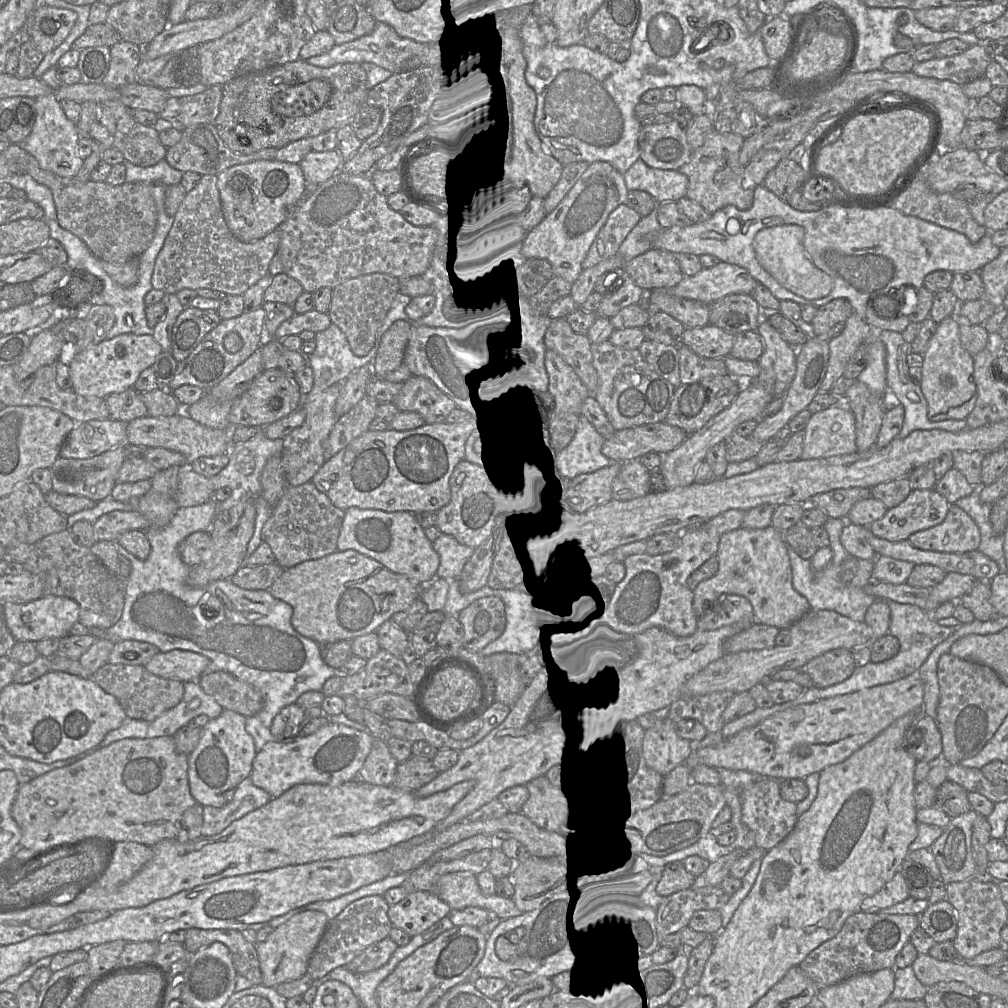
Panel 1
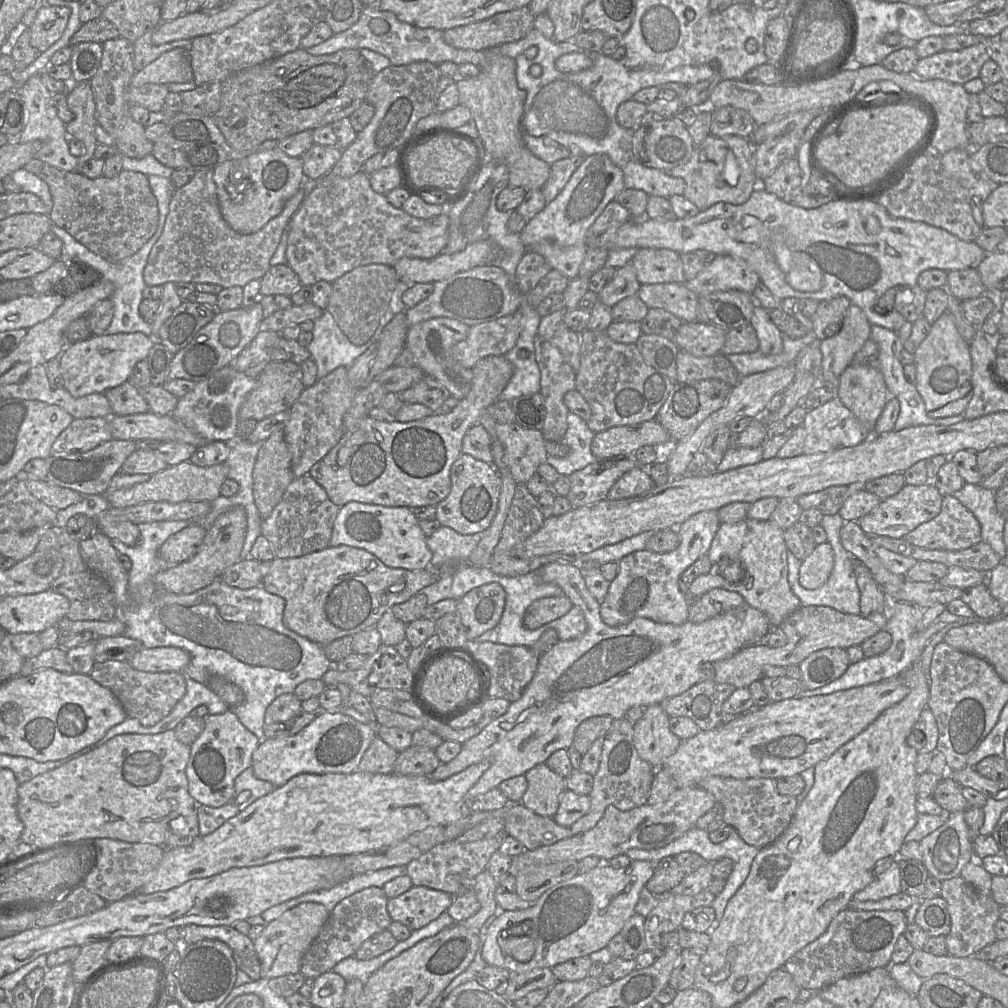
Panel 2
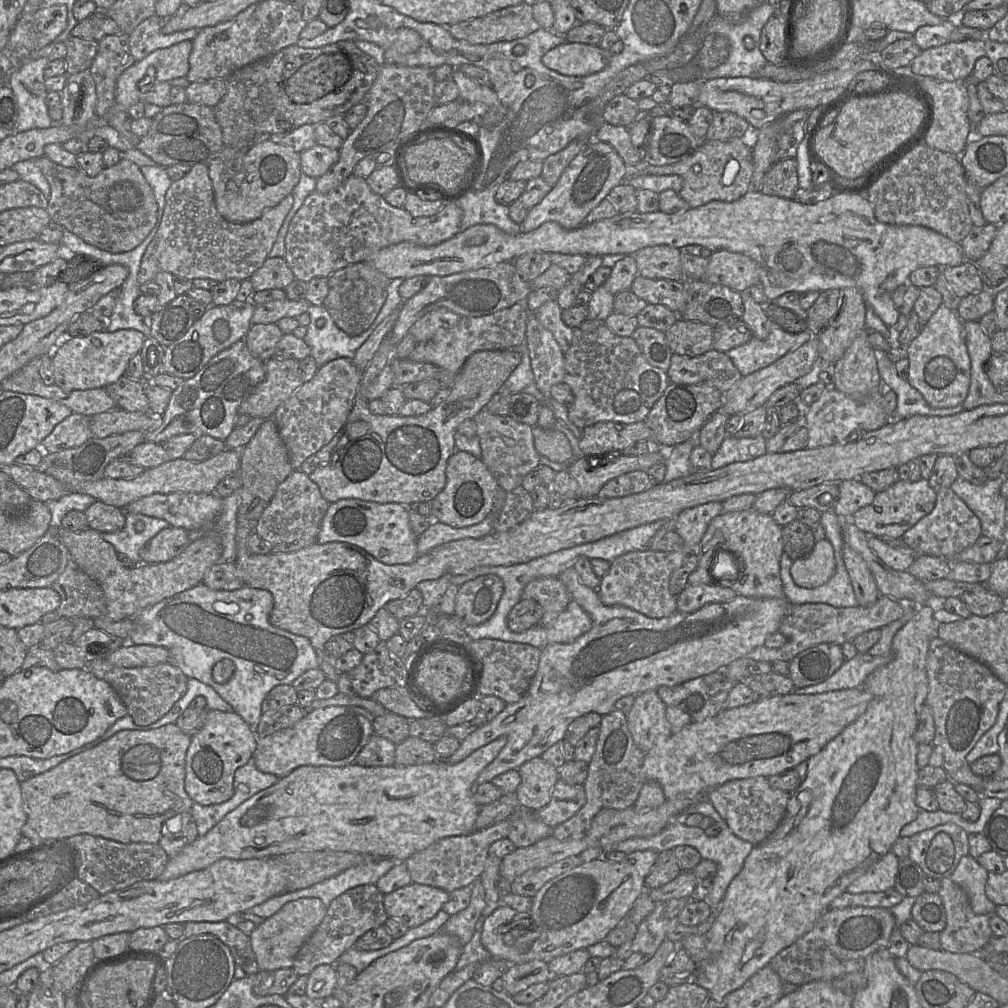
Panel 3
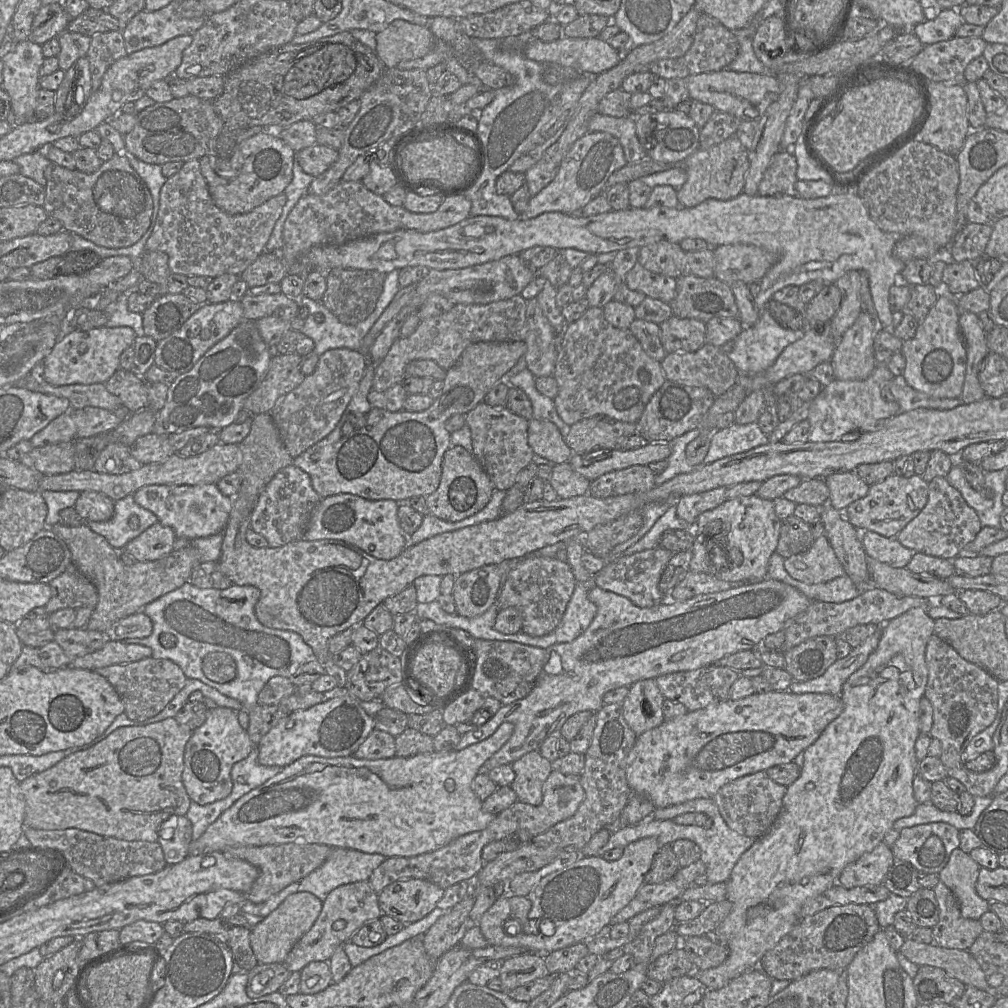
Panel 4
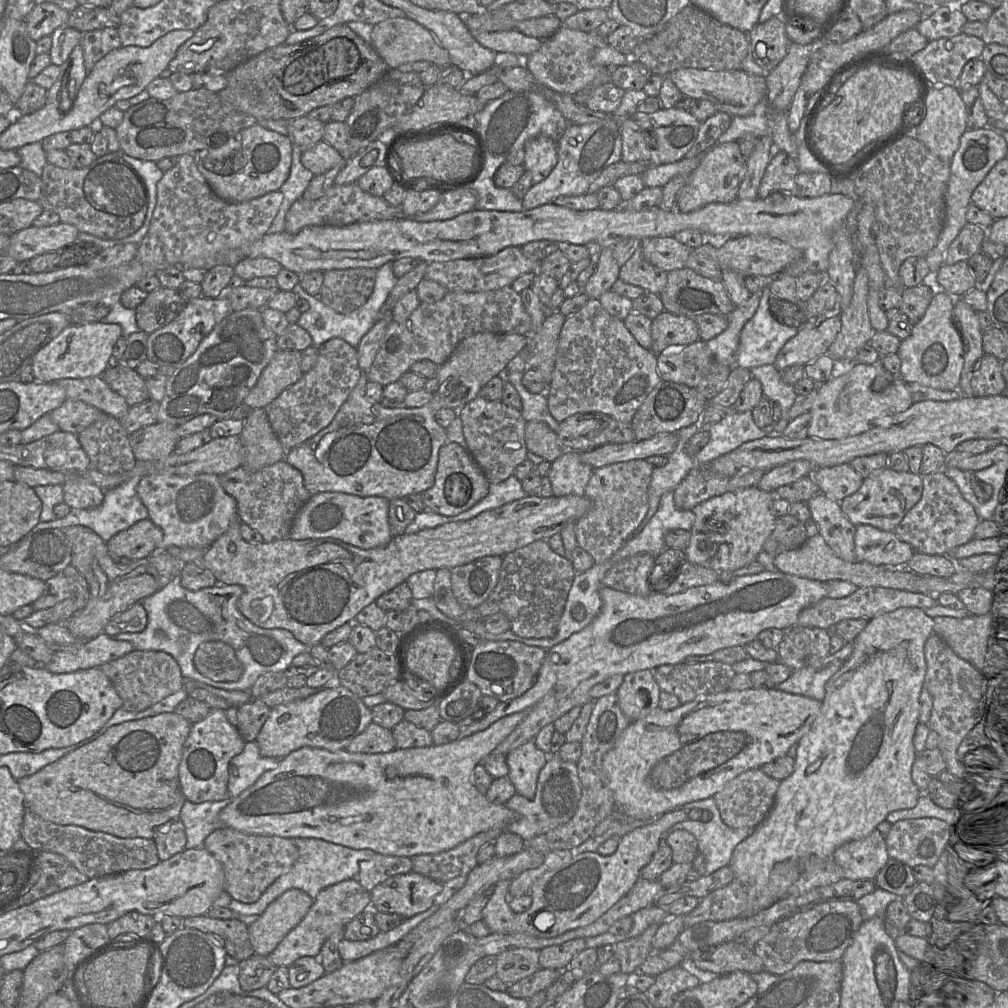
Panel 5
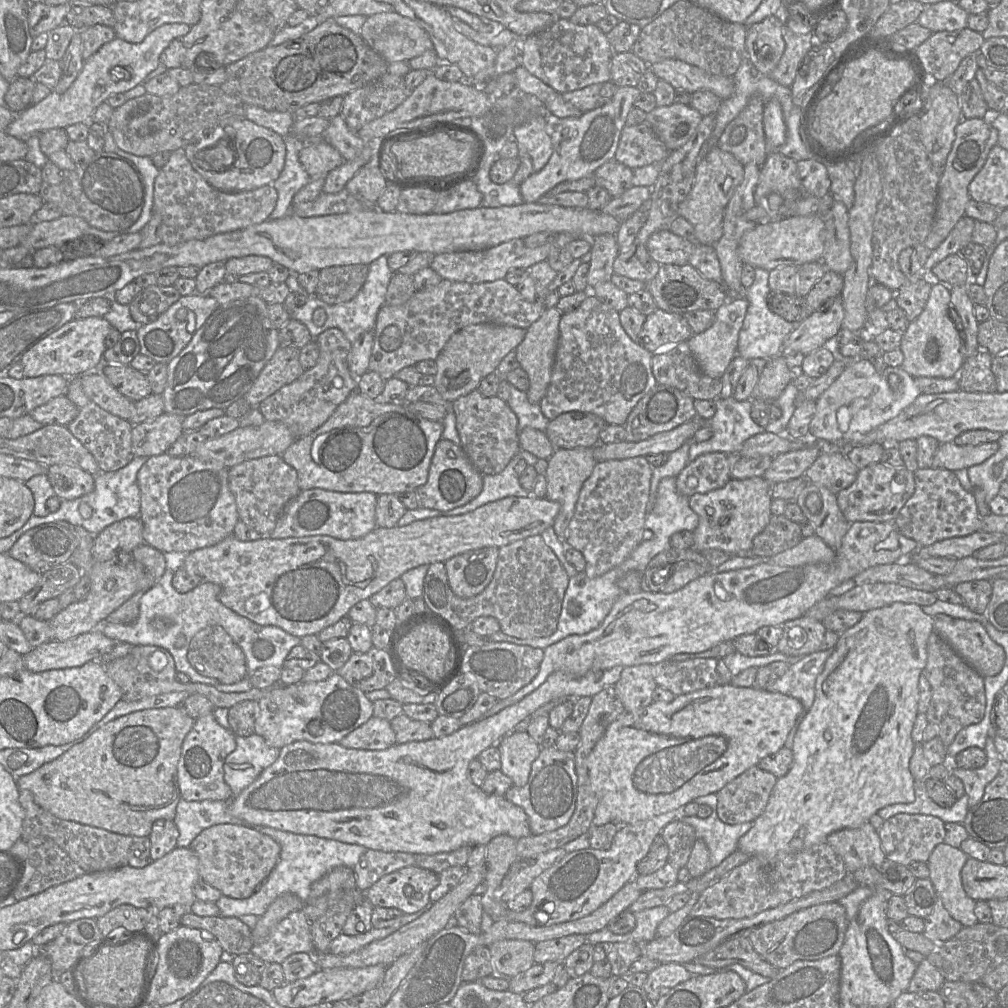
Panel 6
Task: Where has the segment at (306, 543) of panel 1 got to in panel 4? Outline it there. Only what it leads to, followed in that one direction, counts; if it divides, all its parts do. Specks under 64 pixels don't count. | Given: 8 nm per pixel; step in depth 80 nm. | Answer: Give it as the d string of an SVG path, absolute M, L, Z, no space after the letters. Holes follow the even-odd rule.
M293 464L286 466L275 474L261 492L251 515L250 527L264 536L272 548L301 540L321 499L305 471Z

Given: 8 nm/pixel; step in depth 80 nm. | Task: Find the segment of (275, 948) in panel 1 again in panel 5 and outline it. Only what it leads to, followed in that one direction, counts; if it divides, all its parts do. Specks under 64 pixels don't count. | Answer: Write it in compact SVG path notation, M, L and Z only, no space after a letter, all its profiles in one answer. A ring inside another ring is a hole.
M290 889L268 905L249 928L255 954L267 957L305 917L314 899L305 891Z

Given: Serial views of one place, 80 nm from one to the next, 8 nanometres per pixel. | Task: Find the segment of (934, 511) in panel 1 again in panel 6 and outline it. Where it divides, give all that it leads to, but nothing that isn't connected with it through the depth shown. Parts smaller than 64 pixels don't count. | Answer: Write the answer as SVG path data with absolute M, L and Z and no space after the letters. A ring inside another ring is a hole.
M882 462L859 469L856 480L837 493L837 503L845 519L853 522L894 521L915 491L913 472L905 466L893 467Z

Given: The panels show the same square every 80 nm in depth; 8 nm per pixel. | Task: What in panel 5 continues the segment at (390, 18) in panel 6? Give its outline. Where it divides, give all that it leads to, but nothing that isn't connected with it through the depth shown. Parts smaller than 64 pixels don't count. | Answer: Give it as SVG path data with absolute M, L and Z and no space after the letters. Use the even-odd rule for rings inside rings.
M408 17L389 18L374 25L371 33L371 45L386 62L388 69L396 69L401 64L413 61L428 61L440 68L451 65L449 53L439 44L434 35Z

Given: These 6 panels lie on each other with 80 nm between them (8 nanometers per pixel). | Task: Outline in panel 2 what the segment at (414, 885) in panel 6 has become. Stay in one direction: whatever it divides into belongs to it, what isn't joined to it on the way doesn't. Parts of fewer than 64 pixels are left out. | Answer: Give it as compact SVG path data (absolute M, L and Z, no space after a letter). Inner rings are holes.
M412 886L403 894L387 901L392 921L400 922L411 932L419 930L447 911L453 902L449 893L425 886Z

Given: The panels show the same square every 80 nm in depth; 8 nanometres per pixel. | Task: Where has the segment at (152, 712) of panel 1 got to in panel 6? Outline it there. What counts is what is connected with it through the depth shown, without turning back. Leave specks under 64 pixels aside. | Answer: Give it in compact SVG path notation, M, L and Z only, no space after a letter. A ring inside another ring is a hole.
M134 646L126 656L103 664L108 675L119 686L121 698L125 701L139 701L147 697L186 690L186 684L176 680L173 657L159 646Z

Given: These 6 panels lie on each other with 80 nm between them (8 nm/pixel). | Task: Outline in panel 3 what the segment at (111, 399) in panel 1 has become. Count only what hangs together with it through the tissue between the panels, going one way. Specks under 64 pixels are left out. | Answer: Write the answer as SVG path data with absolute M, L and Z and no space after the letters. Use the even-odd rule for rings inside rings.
M123 375L106 388L116 407L128 412L149 412L149 401L144 392L144 381Z

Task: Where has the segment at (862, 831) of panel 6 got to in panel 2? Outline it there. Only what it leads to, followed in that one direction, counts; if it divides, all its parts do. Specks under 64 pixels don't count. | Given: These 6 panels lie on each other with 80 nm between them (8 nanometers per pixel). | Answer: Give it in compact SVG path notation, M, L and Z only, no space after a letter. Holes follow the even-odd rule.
M894 861L880 873L869 885L854 894L854 900L877 901L901 892L900 869Z

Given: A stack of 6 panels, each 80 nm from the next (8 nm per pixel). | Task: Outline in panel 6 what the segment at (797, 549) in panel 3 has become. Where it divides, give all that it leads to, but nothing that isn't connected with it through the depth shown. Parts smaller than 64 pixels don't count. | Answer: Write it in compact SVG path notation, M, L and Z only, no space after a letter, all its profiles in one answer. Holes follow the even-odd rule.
M771 515L768 525L754 539L751 552L766 559L796 546L803 539L800 525L785 515Z

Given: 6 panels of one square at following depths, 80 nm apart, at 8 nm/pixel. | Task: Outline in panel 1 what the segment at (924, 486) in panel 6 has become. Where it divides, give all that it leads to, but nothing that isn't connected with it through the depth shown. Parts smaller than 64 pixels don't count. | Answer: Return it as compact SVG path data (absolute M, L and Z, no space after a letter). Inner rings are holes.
M950 504L947 516L941 524L912 534L908 538L908 541L913 547L921 550L964 553L978 550L980 545L980 531L974 520L965 511L956 504Z

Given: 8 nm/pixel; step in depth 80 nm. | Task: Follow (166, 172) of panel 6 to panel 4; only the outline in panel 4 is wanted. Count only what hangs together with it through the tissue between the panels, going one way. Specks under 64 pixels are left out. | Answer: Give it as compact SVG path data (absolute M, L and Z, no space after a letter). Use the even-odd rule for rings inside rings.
M199 160L185 162L179 172L166 179L161 188L158 216L146 242L146 251L164 252L168 256L171 273L186 277L240 276L265 252L286 201L286 195L282 193L248 213L229 215L214 204L201 174Z

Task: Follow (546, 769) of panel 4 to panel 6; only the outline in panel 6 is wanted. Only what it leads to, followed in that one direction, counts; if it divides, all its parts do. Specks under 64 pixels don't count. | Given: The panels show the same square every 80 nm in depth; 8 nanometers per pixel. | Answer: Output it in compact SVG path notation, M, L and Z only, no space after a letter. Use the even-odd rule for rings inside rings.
M525 730L512 731L496 745L500 750L501 771L511 778L513 785L524 786L541 746Z

